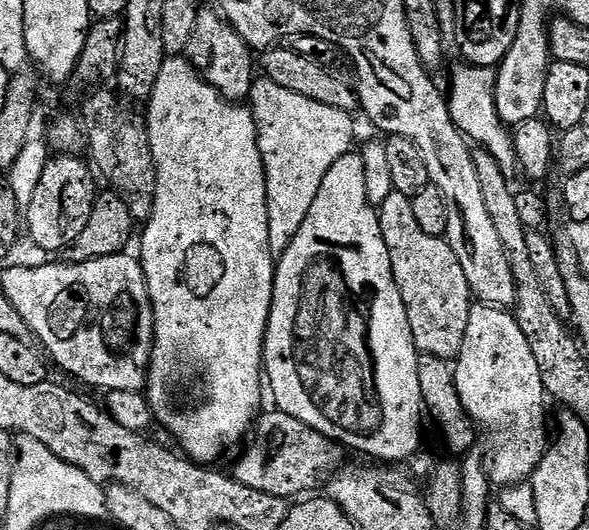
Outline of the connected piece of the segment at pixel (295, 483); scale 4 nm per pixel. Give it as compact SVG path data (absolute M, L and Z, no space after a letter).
M279 410L271 411L265 411L255 421L254 435L247 441L248 449L241 454L240 461L236 464L234 479L242 482L242 486L250 486L250 490L262 490L262 494L285 498L303 497L308 494L303 492L318 487L320 483L321 487L325 481L341 471L340 463L346 455L343 444L338 444L329 436L306 426L306 422L298 422L298 418L290 414Z

